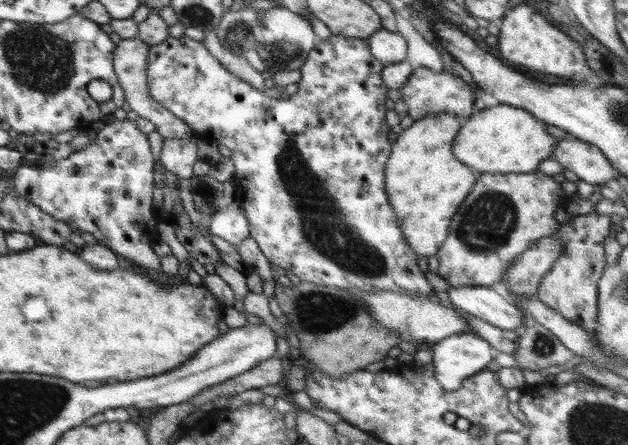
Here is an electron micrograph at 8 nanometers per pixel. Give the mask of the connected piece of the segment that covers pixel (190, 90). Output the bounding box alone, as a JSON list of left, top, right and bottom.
[147,34,520,355]

